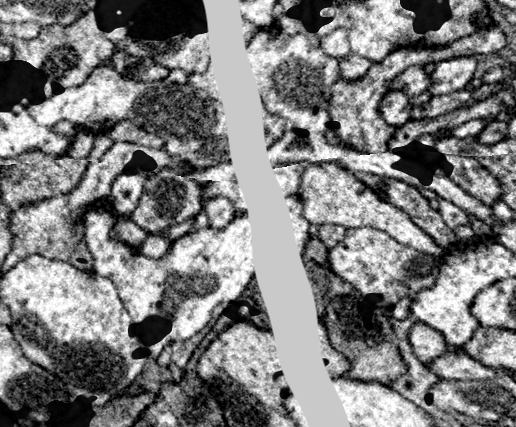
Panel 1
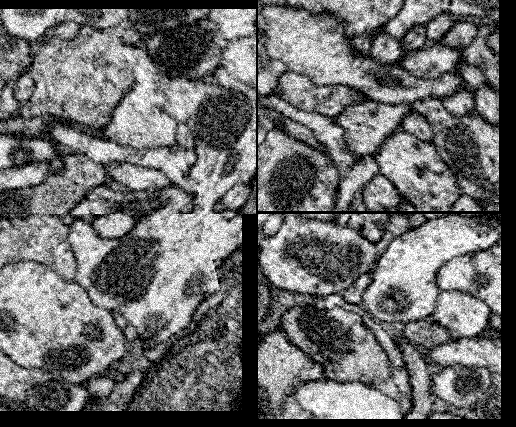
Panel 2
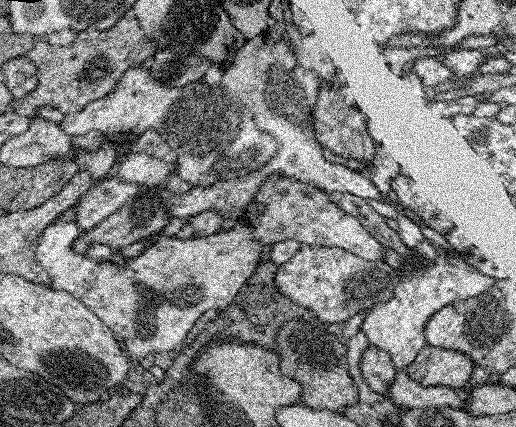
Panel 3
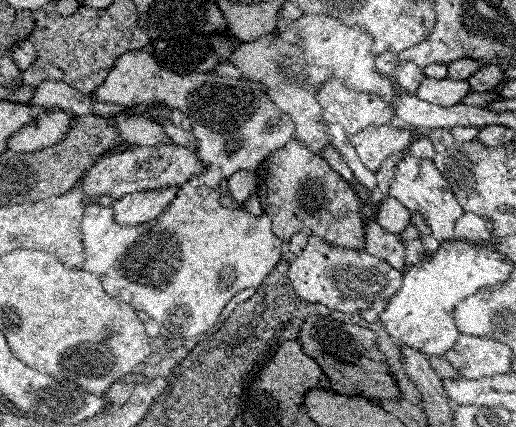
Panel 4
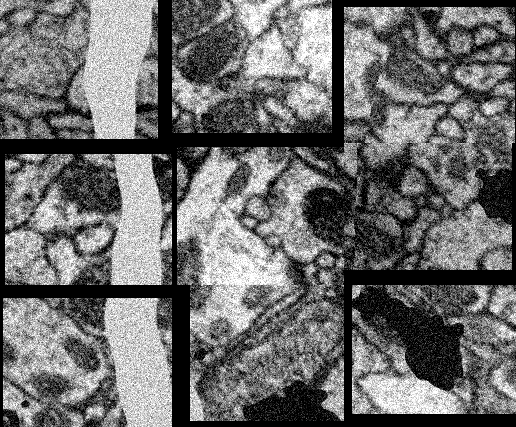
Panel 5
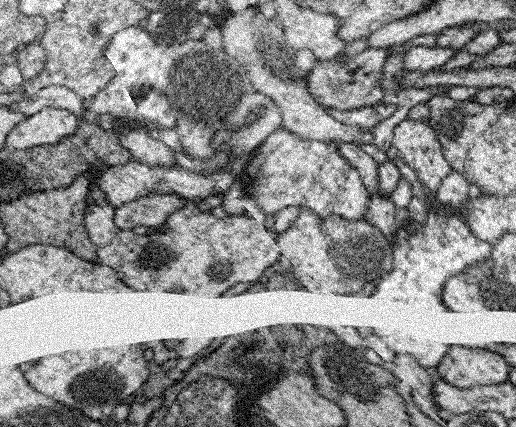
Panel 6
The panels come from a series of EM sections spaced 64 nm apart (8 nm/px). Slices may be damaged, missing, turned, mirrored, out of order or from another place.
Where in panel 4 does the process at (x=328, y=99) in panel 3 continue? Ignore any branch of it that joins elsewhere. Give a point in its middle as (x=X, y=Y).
(x=355, y=111)

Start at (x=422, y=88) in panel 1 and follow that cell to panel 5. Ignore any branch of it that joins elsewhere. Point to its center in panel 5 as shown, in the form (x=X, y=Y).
(x=480, y=78)

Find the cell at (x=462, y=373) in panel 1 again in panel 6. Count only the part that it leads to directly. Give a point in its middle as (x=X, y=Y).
(x=506, y=400)

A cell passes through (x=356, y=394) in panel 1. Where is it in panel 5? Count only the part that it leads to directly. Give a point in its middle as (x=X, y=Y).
(x=414, y=406)

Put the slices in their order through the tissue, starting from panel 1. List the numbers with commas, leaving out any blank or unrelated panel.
1, 3, 6, 4, 2, 5

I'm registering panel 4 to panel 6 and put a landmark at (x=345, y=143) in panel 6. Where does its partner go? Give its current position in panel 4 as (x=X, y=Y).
(x=349, y=172)

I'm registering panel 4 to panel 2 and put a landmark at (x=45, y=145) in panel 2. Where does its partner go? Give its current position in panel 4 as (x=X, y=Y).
(x=50, y=107)

